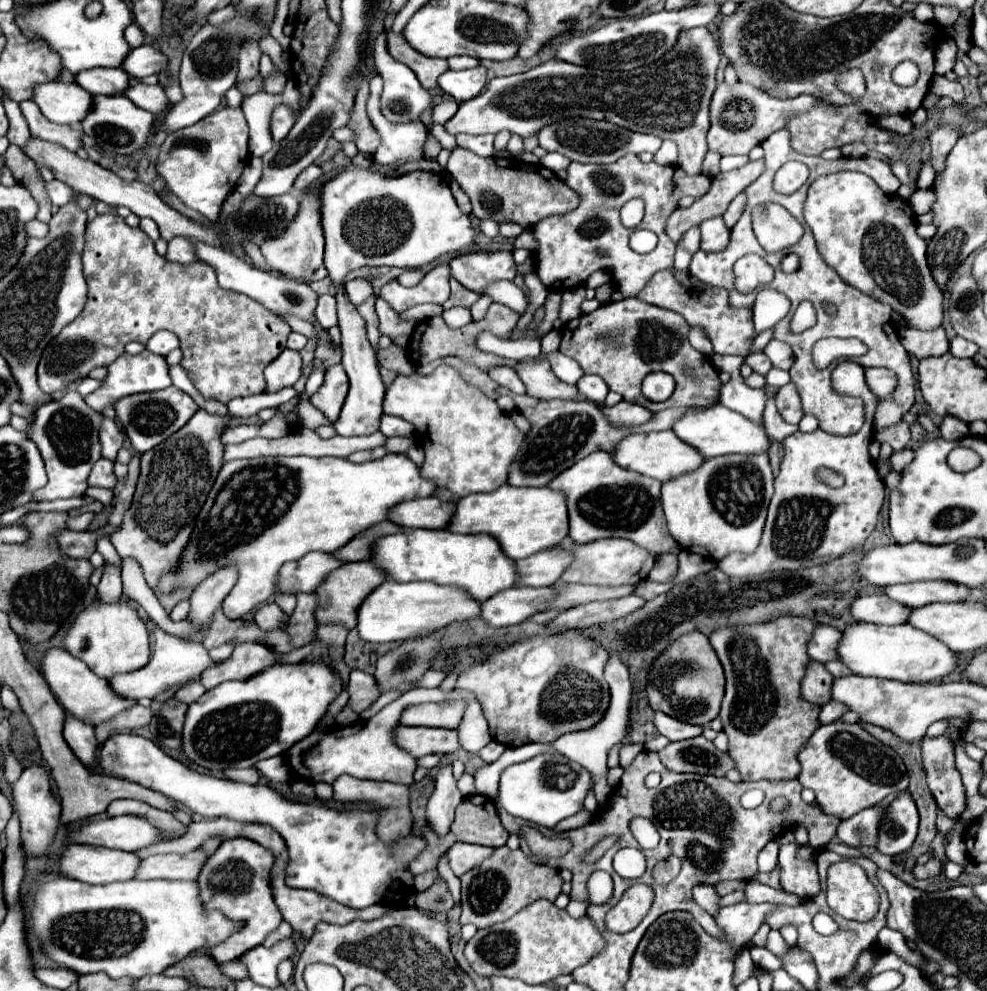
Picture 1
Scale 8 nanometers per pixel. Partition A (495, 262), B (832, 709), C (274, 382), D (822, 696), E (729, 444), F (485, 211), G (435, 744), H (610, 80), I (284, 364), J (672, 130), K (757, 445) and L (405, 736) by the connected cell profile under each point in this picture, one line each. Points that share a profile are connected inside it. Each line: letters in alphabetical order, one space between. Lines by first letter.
A
B
C I
D
E K
F
G L
H J

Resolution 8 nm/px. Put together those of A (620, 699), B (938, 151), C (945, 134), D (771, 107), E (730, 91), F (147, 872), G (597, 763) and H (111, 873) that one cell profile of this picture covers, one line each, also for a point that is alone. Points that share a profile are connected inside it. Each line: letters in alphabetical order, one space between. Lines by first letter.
A G
B C
D E
F
H

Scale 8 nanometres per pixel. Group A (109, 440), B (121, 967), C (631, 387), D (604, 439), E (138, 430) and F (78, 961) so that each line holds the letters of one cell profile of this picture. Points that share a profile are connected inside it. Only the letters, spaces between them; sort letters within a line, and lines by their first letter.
A
B F
C
D
E

